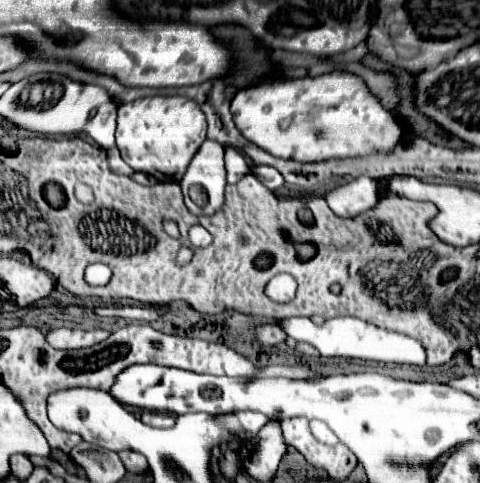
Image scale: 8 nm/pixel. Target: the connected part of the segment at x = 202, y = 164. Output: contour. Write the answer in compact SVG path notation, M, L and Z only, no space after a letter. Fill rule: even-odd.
M205 140L201 144L201 150L193 156L189 170L181 180L181 190L185 196L187 208L193 214L215 214L223 204L225 186L227 186L227 180L225 180L225 166L223 166L223 146L213 140ZM193 184L199 184L205 188L207 192L205 206L197 206L191 200L189 190Z

